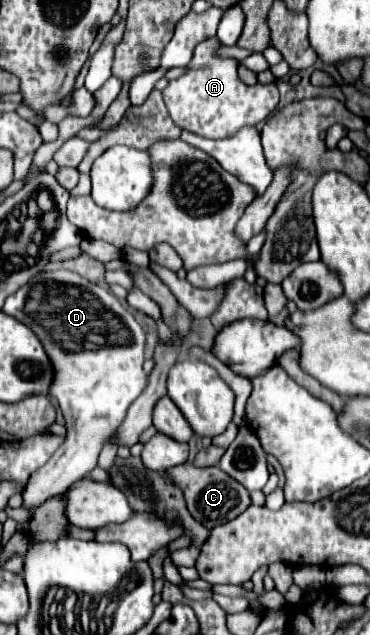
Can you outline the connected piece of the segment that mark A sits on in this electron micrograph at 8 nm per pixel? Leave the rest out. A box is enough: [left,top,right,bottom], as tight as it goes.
[163,37,279,139]

